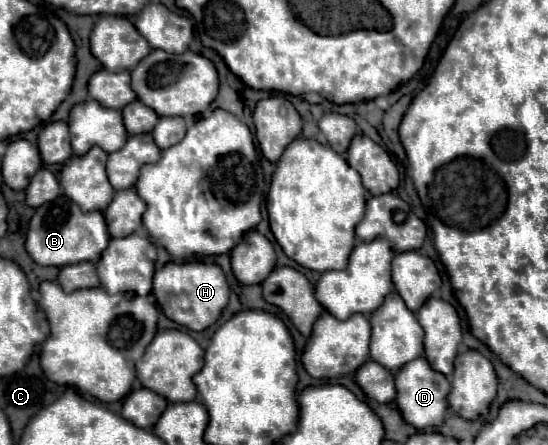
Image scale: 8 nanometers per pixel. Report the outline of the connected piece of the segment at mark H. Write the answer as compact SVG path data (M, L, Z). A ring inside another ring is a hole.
M168 262L154 274L152 294L156 296L156 302L170 320L174 320L180 326L186 326L188 330L204 330L220 318L224 306L228 304L230 290L226 276L218 264Z

